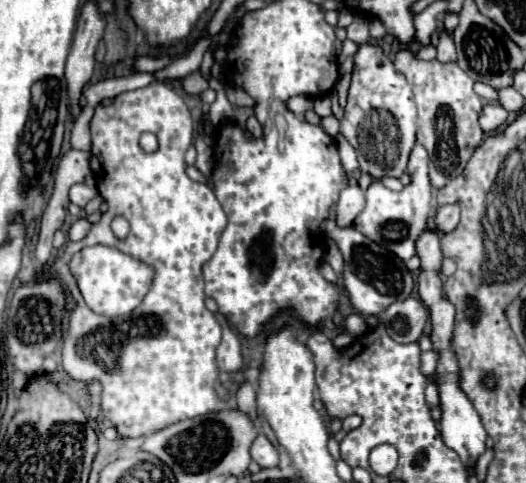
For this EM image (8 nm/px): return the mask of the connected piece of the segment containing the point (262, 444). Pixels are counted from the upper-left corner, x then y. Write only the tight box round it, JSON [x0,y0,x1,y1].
[250,435,278,467]

